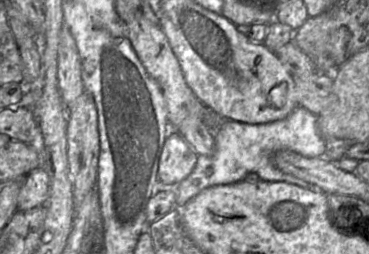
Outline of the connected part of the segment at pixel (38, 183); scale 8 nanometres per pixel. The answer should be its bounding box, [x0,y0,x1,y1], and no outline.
[17,166,49,210]

